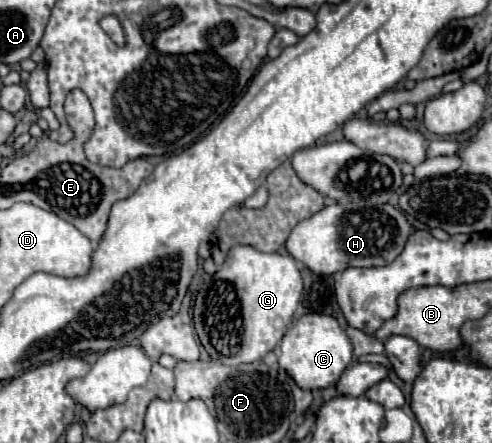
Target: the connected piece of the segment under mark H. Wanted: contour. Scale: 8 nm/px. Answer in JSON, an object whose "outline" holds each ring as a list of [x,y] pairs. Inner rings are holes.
{"outline":[[[354,201],[348,207],[334,203],[298,223],[286,241],[286,249],[314,275],[334,275],[348,267],[390,265],[402,253],[414,231],[404,213],[390,203]]]}

